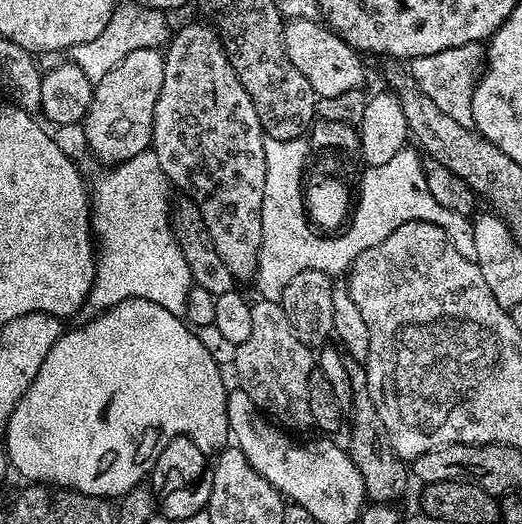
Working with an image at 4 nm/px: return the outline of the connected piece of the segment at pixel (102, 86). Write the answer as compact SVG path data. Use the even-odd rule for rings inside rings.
M151 47L134 49L106 77L95 80L92 100L82 122L89 152L96 154L104 165L130 161L130 157L138 157L138 153L151 148L154 105L158 105L158 93L162 93L163 76L164 51Z

